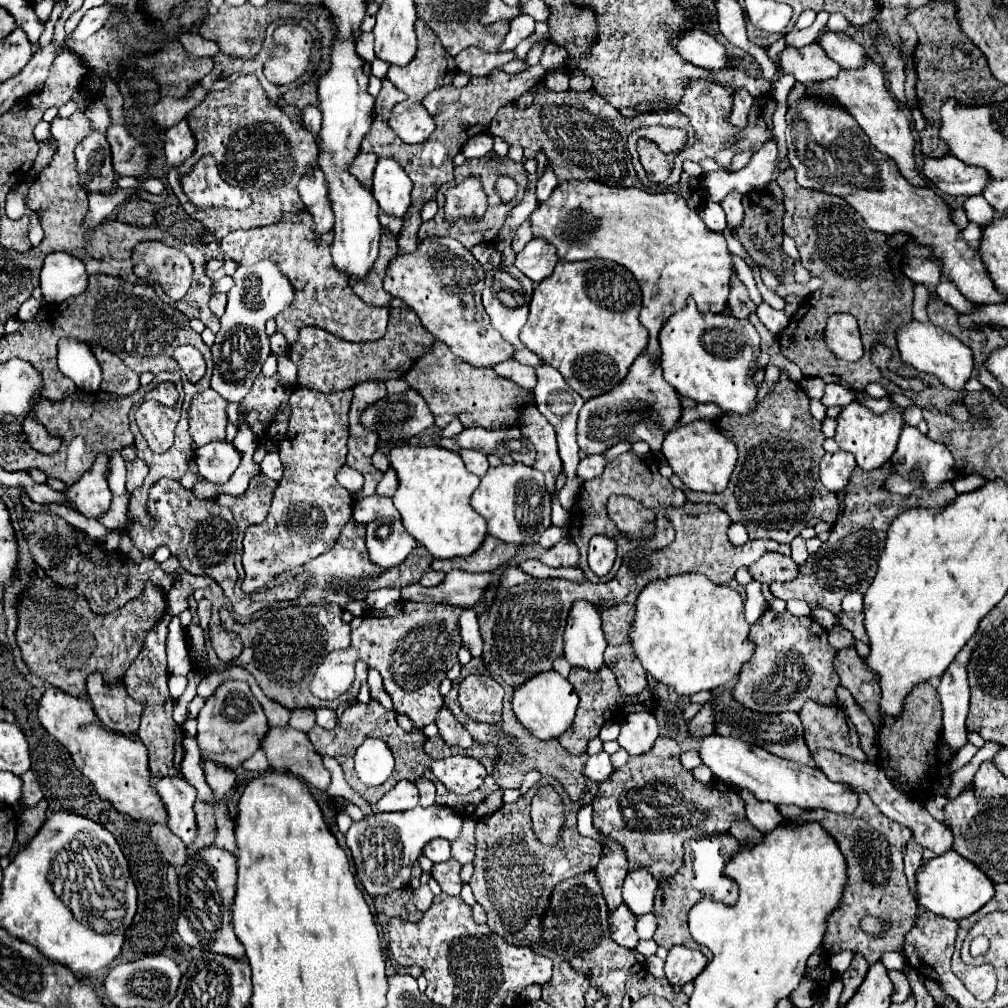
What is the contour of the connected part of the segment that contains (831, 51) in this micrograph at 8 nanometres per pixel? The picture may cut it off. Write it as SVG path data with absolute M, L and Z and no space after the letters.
M822 32L820 46L826 54L846 70L860 70L868 60L866 50L842 32Z

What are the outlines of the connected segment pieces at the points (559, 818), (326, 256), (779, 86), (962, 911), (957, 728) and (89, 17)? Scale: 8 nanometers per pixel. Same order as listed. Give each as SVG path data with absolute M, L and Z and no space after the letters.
M538 788L532 798L532 824L542 844L556 844L564 822L564 806L560 796L550 788Z
M306 210L298 214L284 214L284 218L272 226L240 230L220 240L224 254L238 266L250 266L264 258L274 258L280 264L280 270L292 278L292 284L296 286L296 298L288 310L276 316L278 332L284 334L288 348L296 344L298 332L304 326L320 326L350 342L374 342L386 332L388 308L366 304L352 292L350 278L344 276L332 260L332 240L332 230L322 236L314 234L314 220Z
M782 76L778 82L774 82L772 84L772 96L776 98L776 102L778 102L778 108L786 108L786 98L788 98L788 92L792 90L792 84L794 84L796 80L794 80L794 76Z
M948 850L942 856L936 856L922 864L916 870L916 898L918 904L936 916L944 916L950 920L962 920L970 914L978 912L988 900L994 896L994 884L990 878L974 866L970 860L958 856L954 850Z
M972 638L972 642L964 646L964 652L960 652L960 658L956 658L952 666L948 666L938 686L938 696L940 696L942 712L944 712L942 738L952 754L956 754L962 746L968 744L966 716L968 716L970 688L968 688L966 664L968 664L968 650L972 650L974 644L976 644L976 638Z
M104 4L98 8L90 8L84 18L80 20L78 28L68 36L70 40L86 40L88 36L92 36L94 32L98 32L102 28L102 24L106 22L106 18L110 16L110 12L114 10L112 4Z

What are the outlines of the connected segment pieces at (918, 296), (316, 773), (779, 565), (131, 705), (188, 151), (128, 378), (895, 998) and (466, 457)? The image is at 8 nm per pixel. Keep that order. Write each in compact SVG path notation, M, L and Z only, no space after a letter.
M915 283L913 306L919 307L919 321L924 323L928 321L926 305L929 294L926 287L921 283Z
M270 726L268 734L260 740L260 748L266 754L270 768L288 770L294 776L304 778L304 782L326 792L330 784L330 772L324 768L322 756L314 750L304 732L292 726Z
M772 552L772 554L764 554L758 562L754 562L750 566L750 574L754 580L762 584L788 582L798 576L798 564L790 556L780 556Z
M94 674L88 678L88 696L94 704L96 716L108 730L126 736L136 734L144 706L128 696L122 682L106 686L102 676Z
M186 118L166 130L164 154L166 154L168 166L174 166L174 168L180 166L188 156L192 156L194 150L196 150L196 138Z
M92 346L92 352L98 358L104 372L104 380L100 384L102 392L128 396L140 388L138 374L126 368L126 364L120 358L116 358L114 354L108 354L108 350L104 350L102 346Z
M890 970L888 972L890 980L894 982L894 994L892 994L892 1002L904 1002L904 998L908 998L908 994L912 994L908 978L904 976L904 972L900 970Z
M462 450L460 456L462 456L462 460L464 460L464 464L466 464L466 468L468 468L470 472L474 472L476 476L484 476L484 474L486 474L486 470L488 470L488 460L486 460L484 454L474 452L474 450Z

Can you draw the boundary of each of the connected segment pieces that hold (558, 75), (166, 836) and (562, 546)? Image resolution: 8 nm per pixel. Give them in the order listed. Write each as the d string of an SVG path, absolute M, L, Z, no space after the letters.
M554 70L554 72L548 72L544 84L548 86L548 90L564 92L564 90L568 90L568 72L566 72L566 70Z
M162 824L150 826L150 836L152 836L154 844L160 848L160 852L164 854L164 858L172 866L182 866L184 864L184 860L188 858L186 846L184 846L184 842L178 836L174 836L168 830L168 826L162 826Z
M564 540L564 542L558 542L554 548L546 550L542 556L540 556L540 562L546 564L546 566L576 566L578 564L578 548L572 540Z

